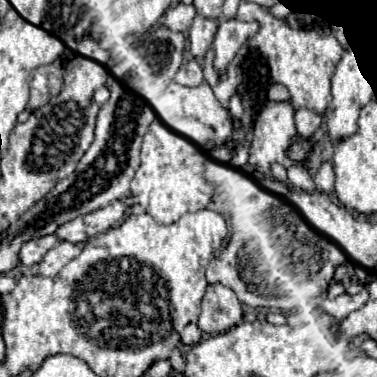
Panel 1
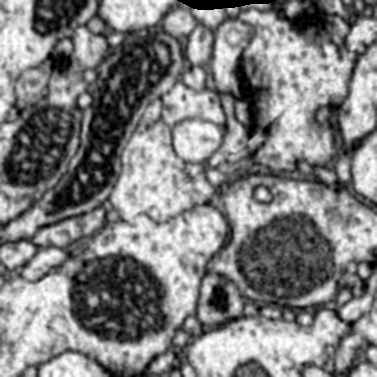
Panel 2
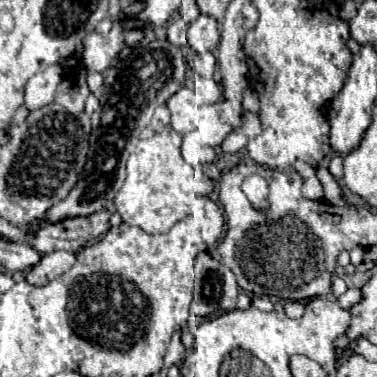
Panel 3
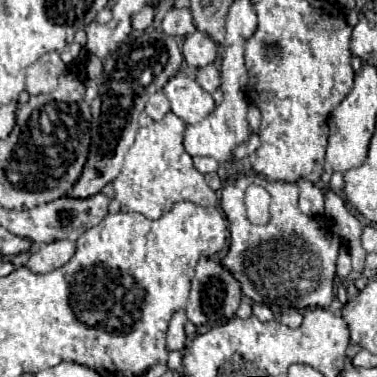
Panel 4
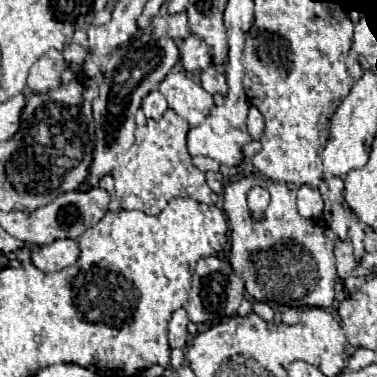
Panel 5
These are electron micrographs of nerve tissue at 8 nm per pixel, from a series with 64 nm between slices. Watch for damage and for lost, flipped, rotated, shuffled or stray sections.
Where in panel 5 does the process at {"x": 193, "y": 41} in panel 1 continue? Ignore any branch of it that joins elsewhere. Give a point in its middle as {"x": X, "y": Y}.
{"x": 197, "y": 56}

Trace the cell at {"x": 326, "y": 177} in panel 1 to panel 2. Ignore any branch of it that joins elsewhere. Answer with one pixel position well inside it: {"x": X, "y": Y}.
{"x": 343, "y": 169}

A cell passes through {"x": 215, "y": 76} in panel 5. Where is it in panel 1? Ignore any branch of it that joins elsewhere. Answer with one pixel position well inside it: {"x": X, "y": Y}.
{"x": 190, "y": 75}

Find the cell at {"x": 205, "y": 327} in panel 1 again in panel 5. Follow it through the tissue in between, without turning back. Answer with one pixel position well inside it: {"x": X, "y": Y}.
{"x": 216, "y": 293}

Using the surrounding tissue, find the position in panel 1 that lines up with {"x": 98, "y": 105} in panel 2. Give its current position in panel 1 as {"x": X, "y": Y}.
{"x": 115, "y": 97}

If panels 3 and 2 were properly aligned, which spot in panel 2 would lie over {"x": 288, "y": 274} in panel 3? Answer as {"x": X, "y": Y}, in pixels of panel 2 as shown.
{"x": 295, "y": 280}

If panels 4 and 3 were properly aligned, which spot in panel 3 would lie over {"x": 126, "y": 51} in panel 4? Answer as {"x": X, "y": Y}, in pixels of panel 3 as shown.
{"x": 126, "y": 62}

